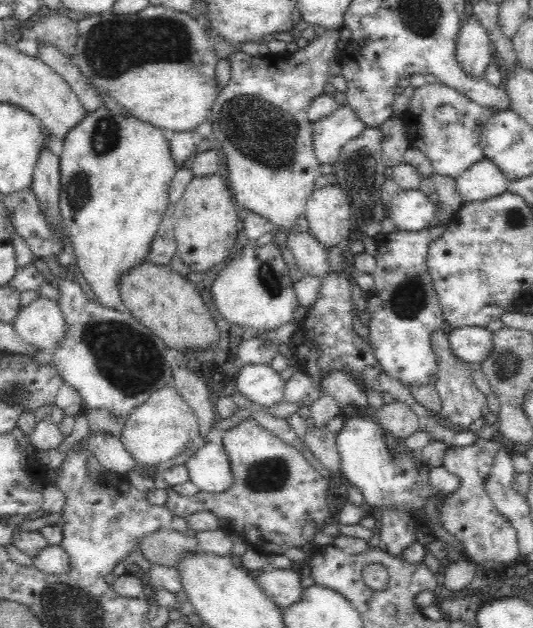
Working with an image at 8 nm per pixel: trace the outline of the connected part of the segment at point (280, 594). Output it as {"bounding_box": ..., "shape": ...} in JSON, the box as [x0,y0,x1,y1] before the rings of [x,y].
{"bounding_box":[255,568,304,610],"shape":[[[292,568],[260,570],[255,580],[261,590],[282,610],[299,602],[304,586],[301,576]]]}

